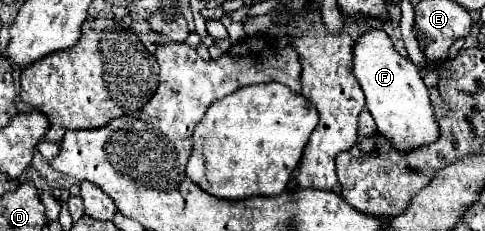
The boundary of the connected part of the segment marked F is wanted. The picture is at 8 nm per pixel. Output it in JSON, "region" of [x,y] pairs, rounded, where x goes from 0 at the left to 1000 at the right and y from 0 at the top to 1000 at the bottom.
{"region":[[[763,121],[734,173],[730,329],[751,390],[755,468],[771,502],[779,571],[796,580],[812,615],[816,649],[841,658],[903,597],[903,537],[866,312],[837,242],[816,225],[808,165],[792,130]]]}

